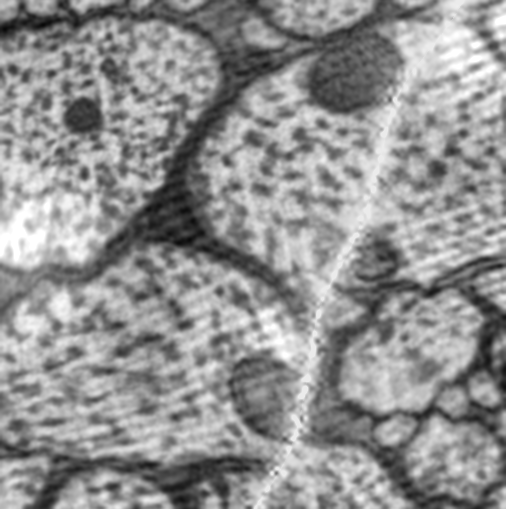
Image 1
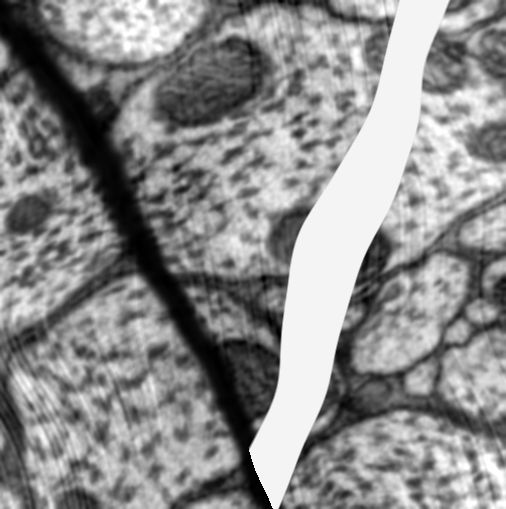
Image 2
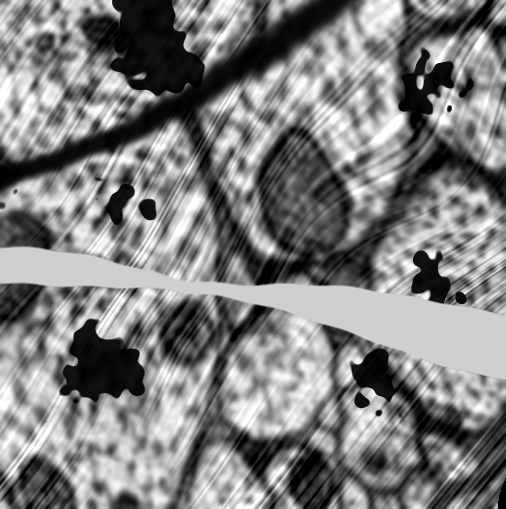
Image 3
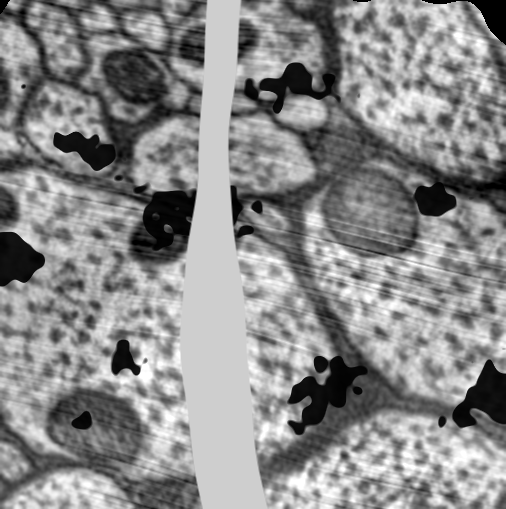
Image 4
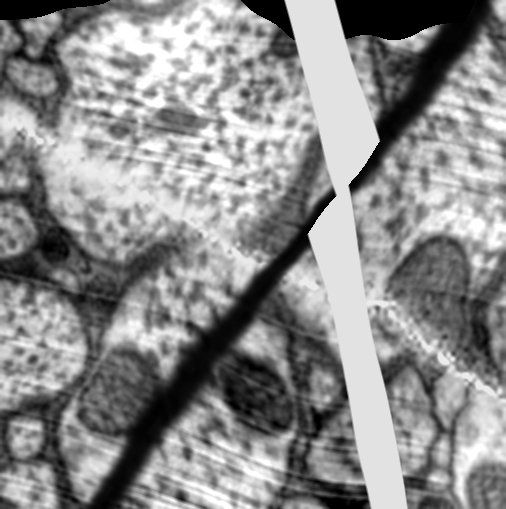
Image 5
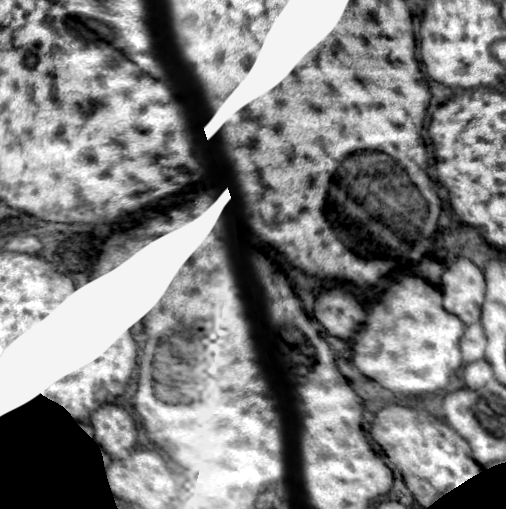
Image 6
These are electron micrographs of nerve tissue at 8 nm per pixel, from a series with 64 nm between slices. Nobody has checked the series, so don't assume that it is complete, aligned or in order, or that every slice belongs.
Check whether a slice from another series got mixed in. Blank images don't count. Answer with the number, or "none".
none

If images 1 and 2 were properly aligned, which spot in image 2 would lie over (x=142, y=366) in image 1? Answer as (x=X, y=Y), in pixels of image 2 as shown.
(x=157, y=395)

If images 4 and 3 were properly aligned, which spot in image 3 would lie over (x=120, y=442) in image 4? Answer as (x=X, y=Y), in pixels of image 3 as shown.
(x=10, y=236)

